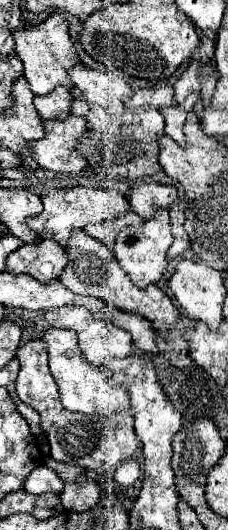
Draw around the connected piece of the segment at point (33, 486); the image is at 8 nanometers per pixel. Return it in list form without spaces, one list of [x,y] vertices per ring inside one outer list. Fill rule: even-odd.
[[[39,465],[35,467],[29,477],[25,479],[23,485],[29,493],[33,495],[43,495],[43,493],[61,493],[63,491],[63,481],[59,479],[59,475],[47,467],[47,465]]]

